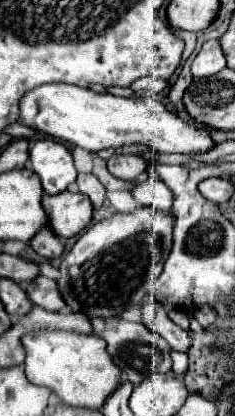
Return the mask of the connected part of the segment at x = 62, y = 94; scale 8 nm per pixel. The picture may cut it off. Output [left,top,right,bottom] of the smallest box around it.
[19,83,213,153]

